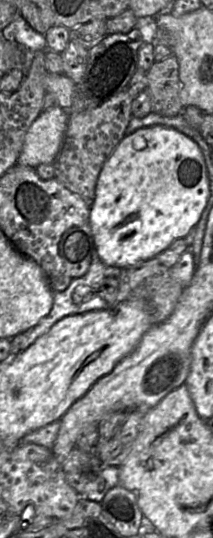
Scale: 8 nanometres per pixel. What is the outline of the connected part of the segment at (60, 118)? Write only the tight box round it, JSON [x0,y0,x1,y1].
[17,106,69,168]

